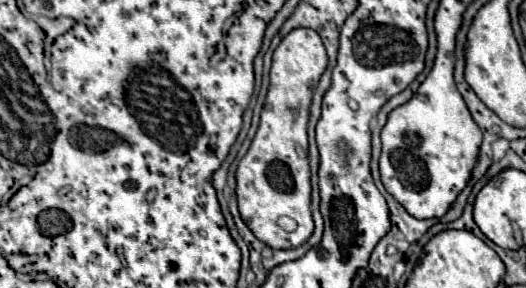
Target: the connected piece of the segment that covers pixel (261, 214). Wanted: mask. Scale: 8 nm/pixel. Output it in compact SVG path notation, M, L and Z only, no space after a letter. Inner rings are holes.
M296 28L282 38L272 56L270 88L260 116L258 132L250 150L240 160L236 170L236 196L240 216L258 240L270 248L296 248L304 244L312 232L314 222L310 214L310 162L308 162L308 118L314 88L328 66L326 48L318 32L310 28ZM290 216L298 222L296 232L278 228L278 218Z

